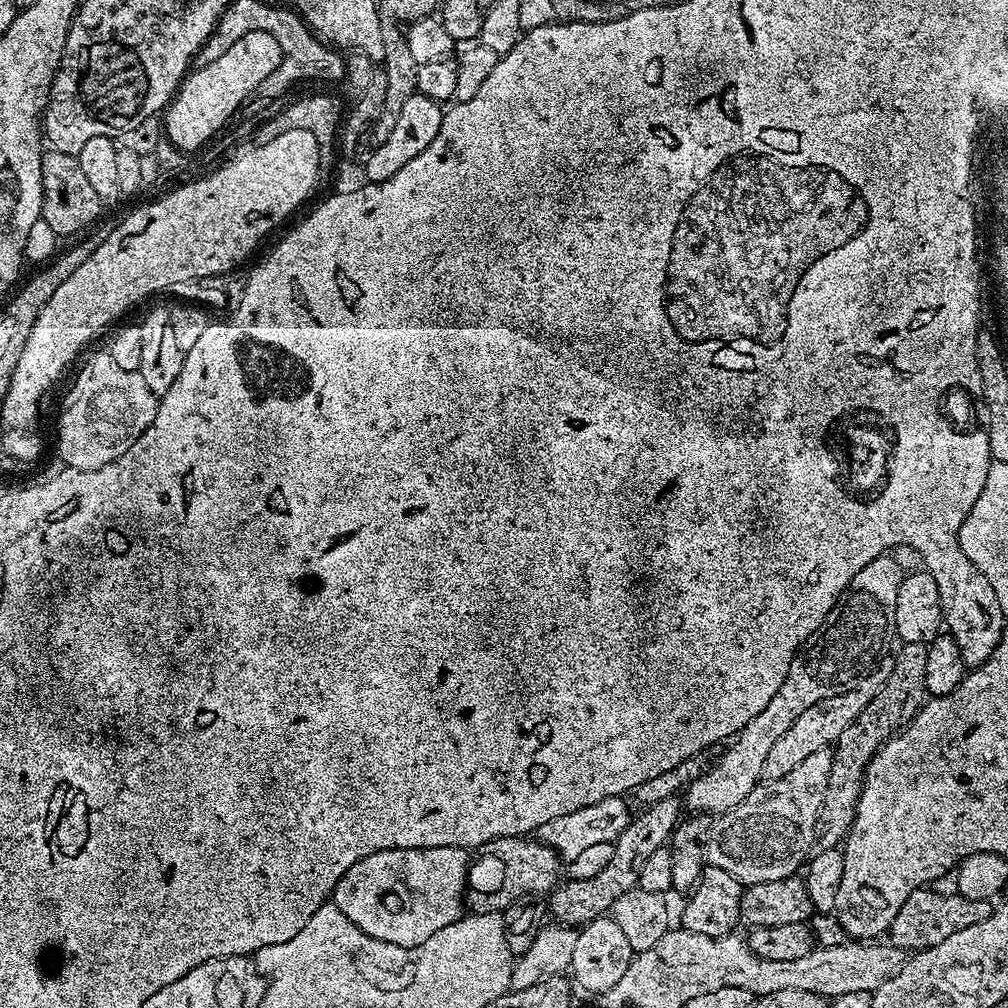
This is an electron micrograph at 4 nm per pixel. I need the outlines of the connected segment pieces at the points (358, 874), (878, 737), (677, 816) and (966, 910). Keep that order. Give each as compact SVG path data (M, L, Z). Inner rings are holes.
M387 848L354 862L354 866L350 866L350 870L346 870L337 882L331 903L336 904L338 910L342 910L342 914L346 914L346 918L362 930L362 934L370 934L370 938L378 938L378 942L413 948L426 942L430 934L438 934L442 926L450 926L465 915L469 863L470 852L467 848Z
M910 642L897 647L896 657L890 660L892 669L890 678L886 678L886 686L870 698L866 710L842 730L842 738L838 738L832 748L830 762L830 782L826 782L826 798L820 807L818 825L818 844L820 848L835 848L847 837L854 818L860 795L864 789L864 775L868 772L868 763L874 758L876 751L896 735L901 728L916 717L921 706L926 702L926 650L928 645Z
M676 796L662 798L662 802L654 802L643 809L644 812L633 815L632 822L622 830L622 834L614 841L614 854L610 858L610 866L601 870L595 878L585 880L565 879L551 893L552 912L557 921L569 926L583 926L599 916L611 913L614 902L626 894L626 890L638 885L638 874L646 863L646 858L654 854L654 850L665 847L669 843L672 832L682 819L682 804Z
M925 886L914 890L910 898L902 902L902 910L898 910L894 922L888 927L887 939L896 948L903 948L905 953L915 954L924 948L938 946L938 942L946 942L950 934L958 934L958 930L966 930L966 926L974 926L990 918L993 901L971 900L951 891L940 893L934 889L935 887Z

